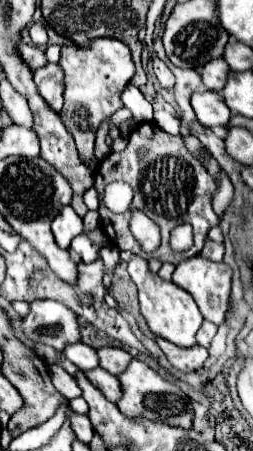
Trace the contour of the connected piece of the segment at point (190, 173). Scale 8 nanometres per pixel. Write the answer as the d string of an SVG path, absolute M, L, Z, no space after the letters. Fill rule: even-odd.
M152 122L148 124L138 124L132 134L128 136L128 146L118 152L118 154L110 154L106 156L96 170L96 182L94 188L98 190L98 194L102 196L104 186L108 182L114 180L124 180L130 182L130 186L134 188L134 200L132 206L126 214L112 214L104 204L100 204L98 212L100 212L100 222L102 222L102 230L108 236L110 244L114 244L118 250L132 250L136 256L142 256L146 260L150 258L158 258L160 262L170 262L170 264L180 264L186 258L198 256L204 244L204 238L208 234L210 228L218 226L220 218L216 216L216 212L212 210L212 196L216 192L216 182L214 178L206 172L206 168L186 150L184 146L184 138L166 134L162 128L152 126ZM148 148L148 158L146 160L138 160L138 150ZM132 210L142 210L150 220L154 220L160 226L160 234L162 234L162 244L156 252L146 254L142 252L140 244L136 242L136 238L130 232L130 212ZM190 222L194 228L194 246L186 252L172 252L170 244L168 244L168 236L170 230Z

